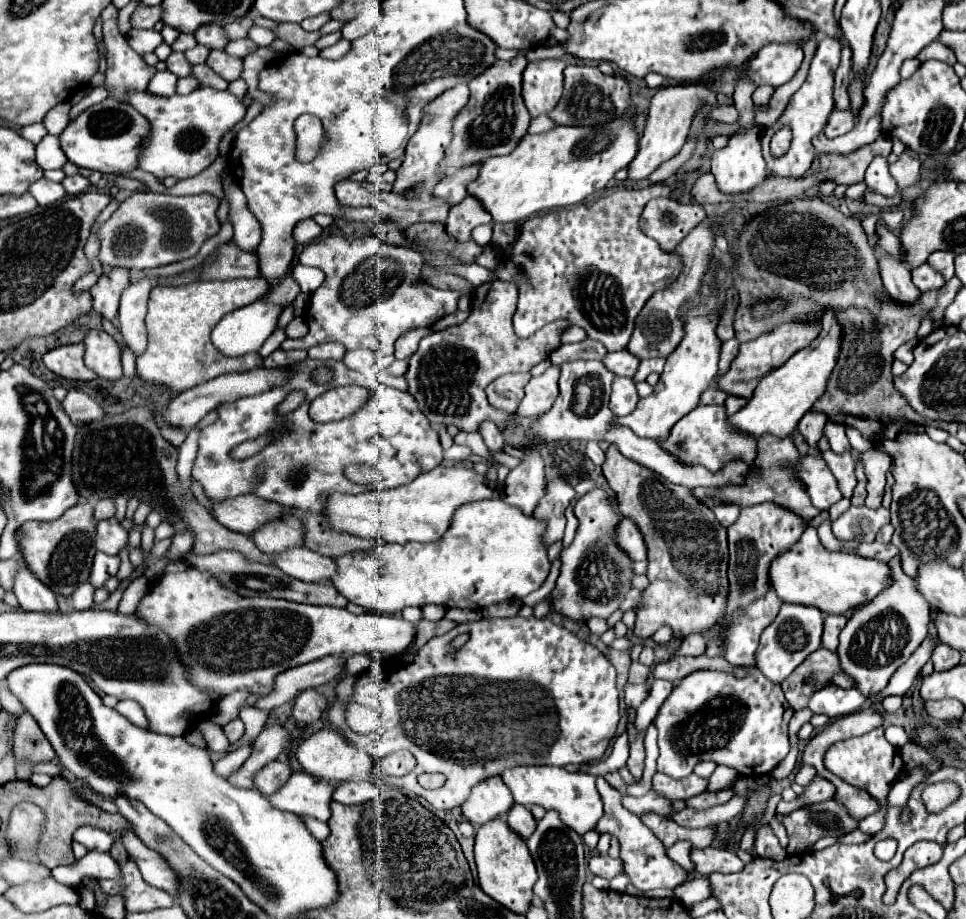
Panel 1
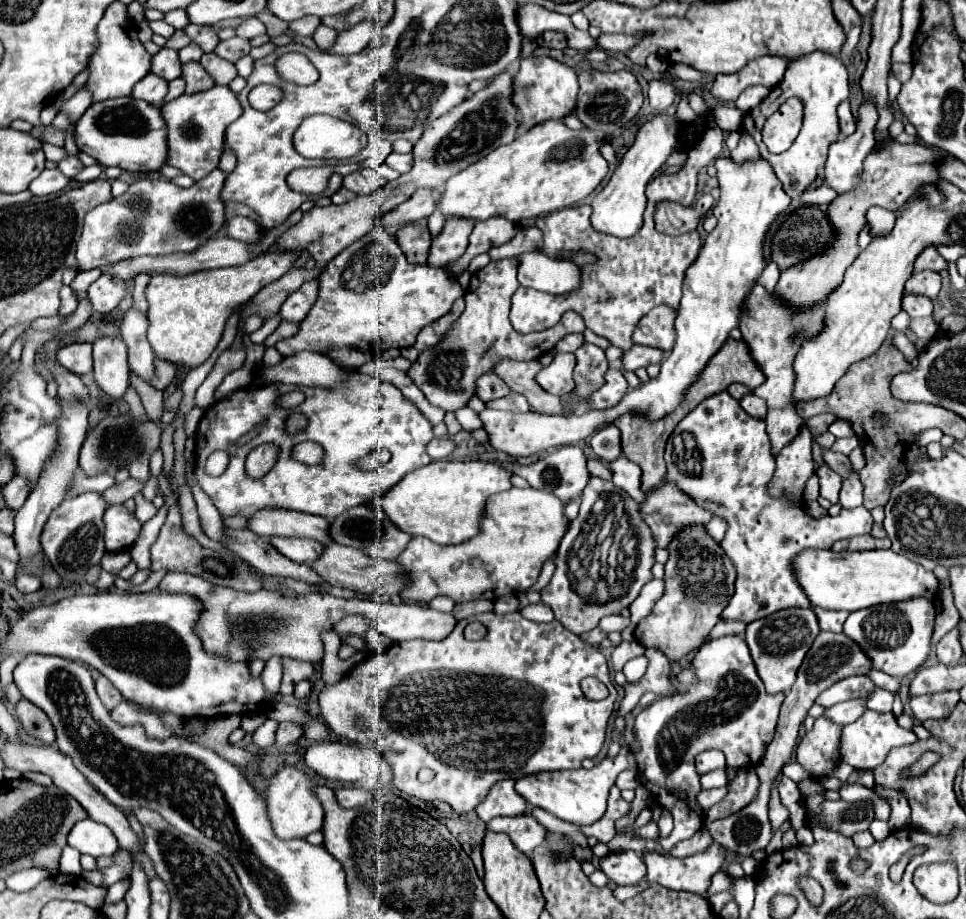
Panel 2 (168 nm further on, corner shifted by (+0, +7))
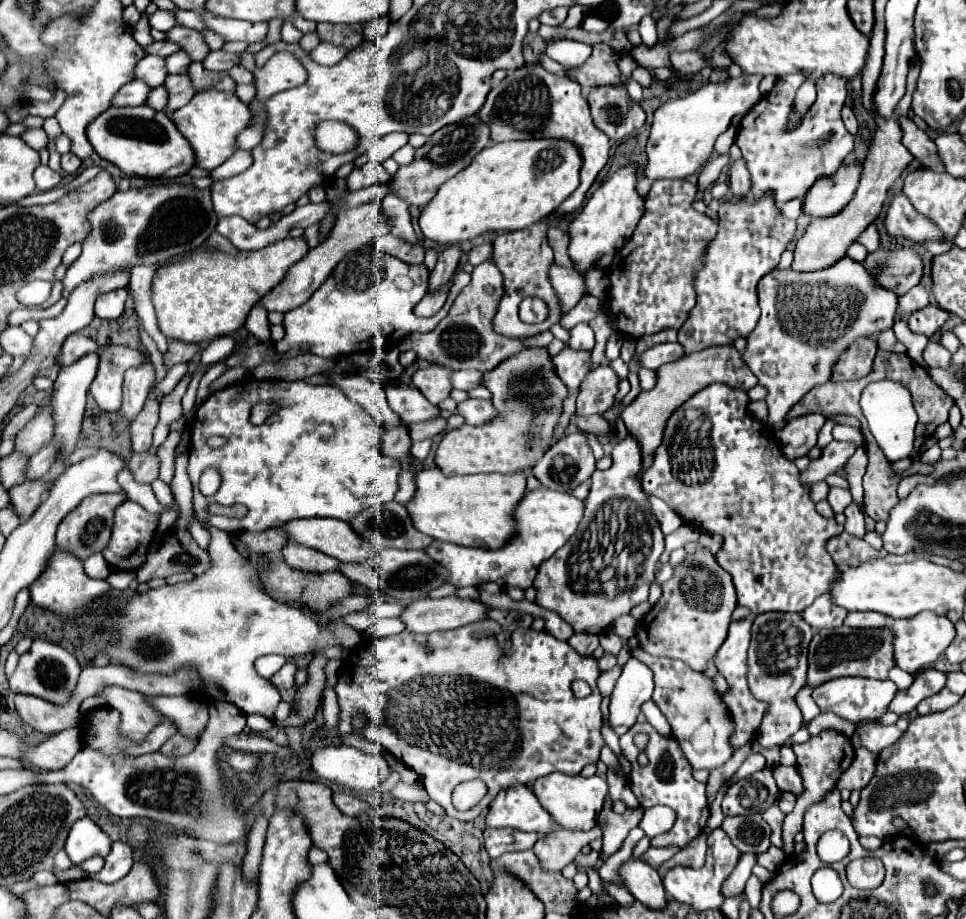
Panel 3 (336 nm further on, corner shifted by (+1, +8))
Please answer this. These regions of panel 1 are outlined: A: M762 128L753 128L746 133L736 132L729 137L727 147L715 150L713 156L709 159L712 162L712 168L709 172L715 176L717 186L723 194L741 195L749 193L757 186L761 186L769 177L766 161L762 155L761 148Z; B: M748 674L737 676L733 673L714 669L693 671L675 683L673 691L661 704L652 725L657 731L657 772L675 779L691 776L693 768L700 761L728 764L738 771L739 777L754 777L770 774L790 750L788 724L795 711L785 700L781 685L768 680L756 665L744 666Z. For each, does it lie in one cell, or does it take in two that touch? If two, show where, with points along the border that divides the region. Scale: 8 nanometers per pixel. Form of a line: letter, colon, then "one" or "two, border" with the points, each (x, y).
A: one
B: one

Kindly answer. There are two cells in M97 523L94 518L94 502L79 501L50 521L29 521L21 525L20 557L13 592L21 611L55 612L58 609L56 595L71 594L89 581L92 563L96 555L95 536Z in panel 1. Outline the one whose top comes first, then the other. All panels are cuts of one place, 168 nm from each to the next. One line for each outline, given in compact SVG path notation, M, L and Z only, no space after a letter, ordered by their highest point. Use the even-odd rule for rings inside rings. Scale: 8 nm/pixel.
M79 501L50 521L29 521L21 525L20 557L37 579L52 589L55 595L71 597L71 594L89 581L92 563L96 555L95 536L97 523L94 518L94 502Z
M22 557L17 558L18 571L16 572L13 592L20 603L21 611L28 612L55 612L58 609L57 599L51 588L37 579Z

